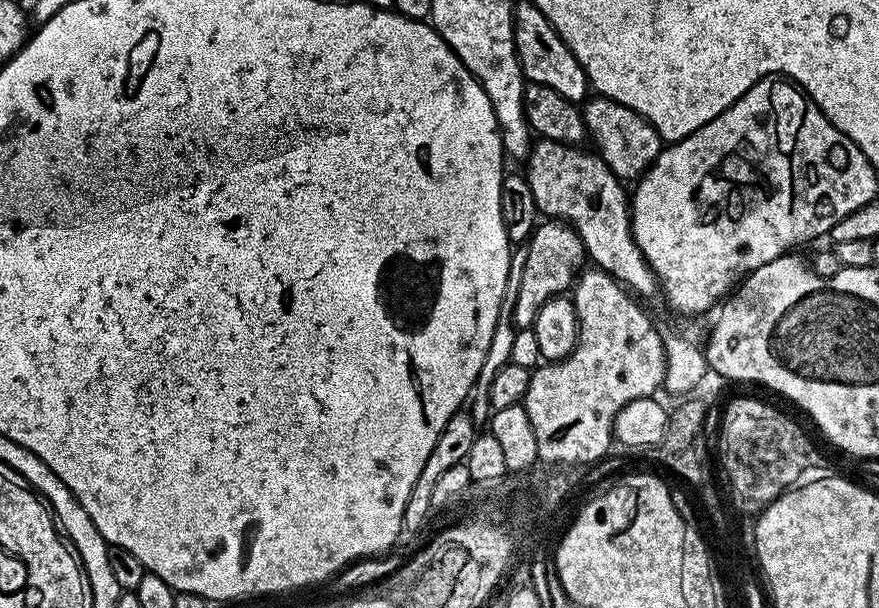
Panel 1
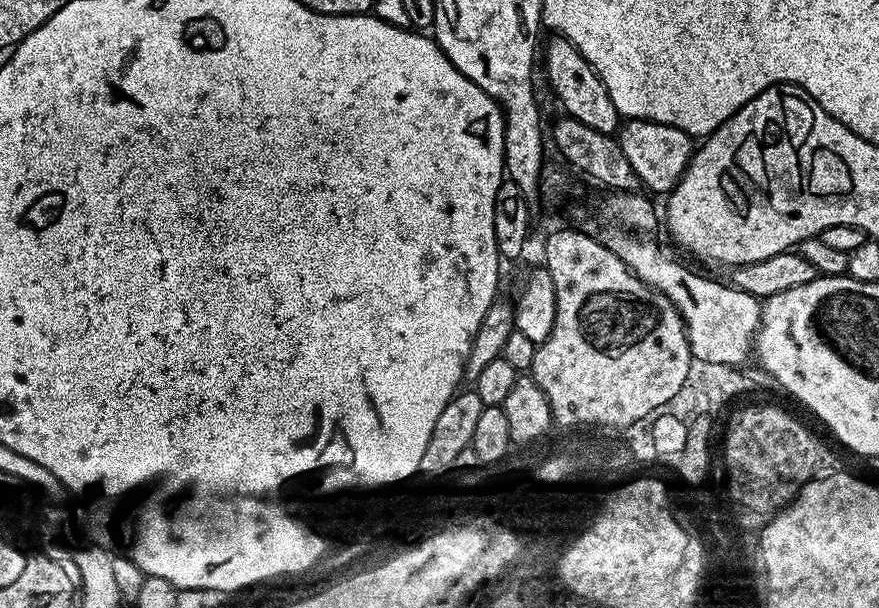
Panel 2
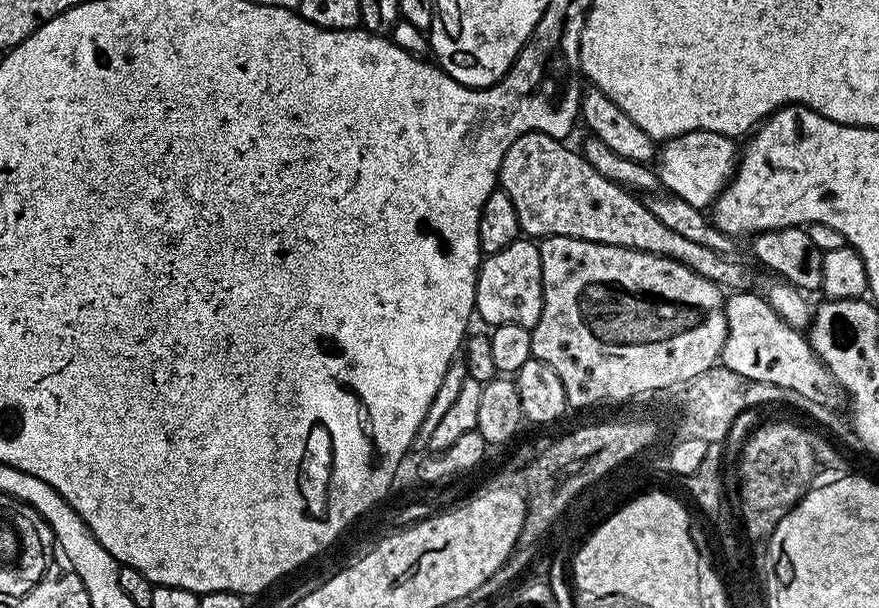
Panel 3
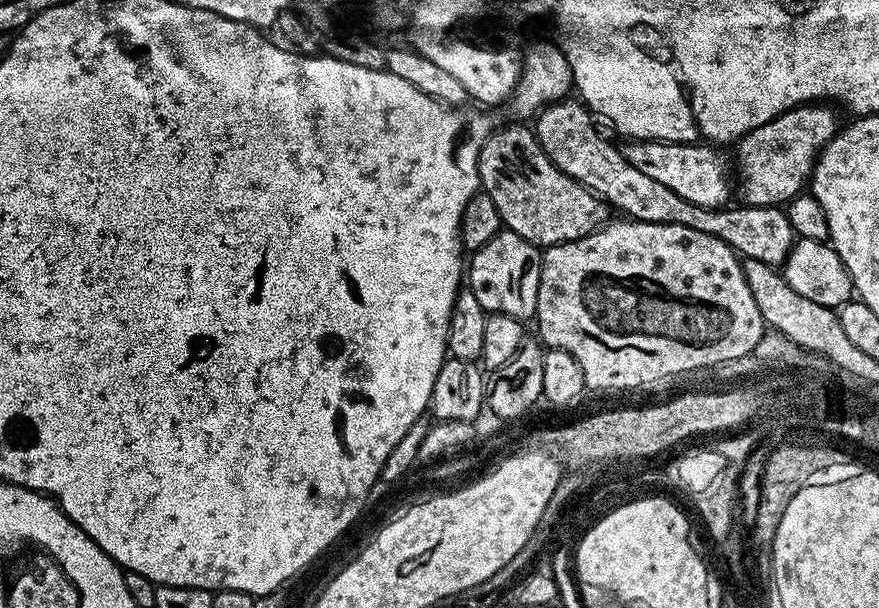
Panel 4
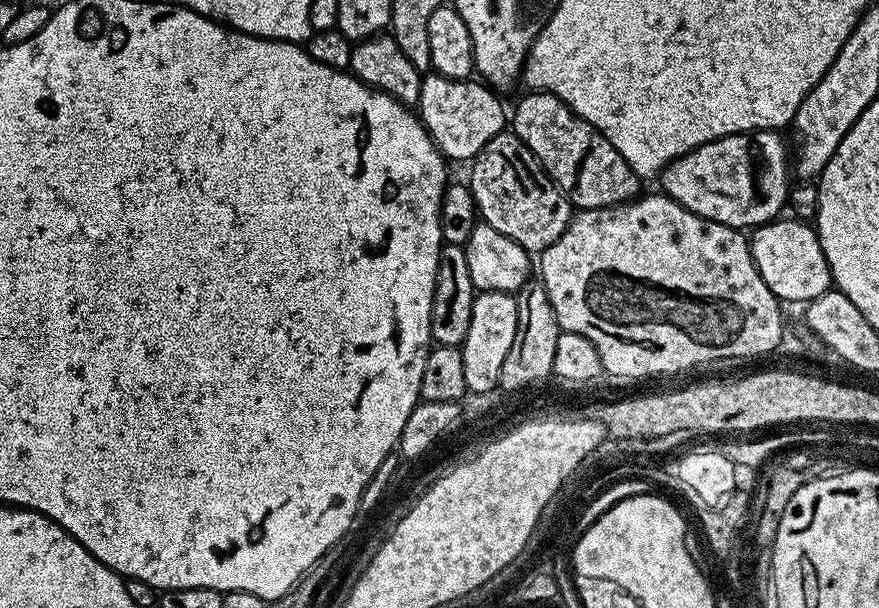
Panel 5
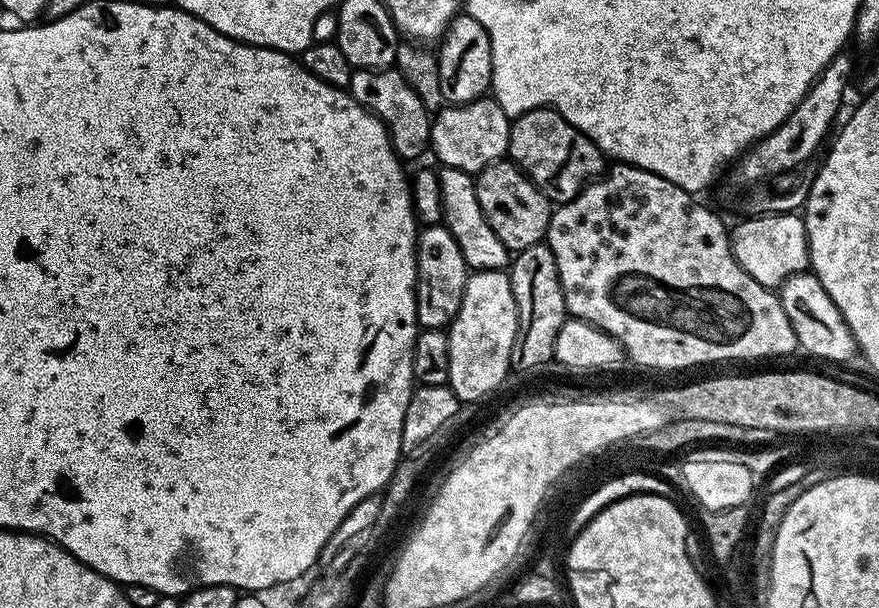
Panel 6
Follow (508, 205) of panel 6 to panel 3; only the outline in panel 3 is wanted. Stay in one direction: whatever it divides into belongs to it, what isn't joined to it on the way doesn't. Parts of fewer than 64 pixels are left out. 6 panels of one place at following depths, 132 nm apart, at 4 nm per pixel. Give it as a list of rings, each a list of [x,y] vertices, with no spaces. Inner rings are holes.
[[[527,132],[512,143],[510,150],[506,150],[502,158],[498,184],[506,194],[510,194],[510,202],[514,202],[514,211],[518,214],[520,231],[525,237],[569,236],[599,244],[622,246],[682,262],[702,278],[714,282],[721,290],[748,290],[753,287],[752,272],[742,261],[734,260],[731,255],[724,255],[709,246],[682,238],[677,231],[664,226],[650,212],[647,203],[639,195],[623,188],[621,184],[610,182],[610,178],[602,178],[602,174],[598,174],[598,170],[594,170],[594,166],[590,166],[590,162],[586,162],[586,158],[577,149],[575,152],[574,149],[567,148],[568,146],[565,141],[555,140],[553,136],[541,132]]]

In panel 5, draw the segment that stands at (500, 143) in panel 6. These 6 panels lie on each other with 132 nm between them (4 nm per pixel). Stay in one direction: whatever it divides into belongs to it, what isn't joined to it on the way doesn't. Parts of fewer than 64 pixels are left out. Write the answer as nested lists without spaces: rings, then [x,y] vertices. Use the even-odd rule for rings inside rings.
[[[429,71],[420,82],[420,97],[415,107],[424,129],[443,154],[445,161],[471,162],[498,133],[506,128],[506,108],[489,85],[479,79],[455,80]]]

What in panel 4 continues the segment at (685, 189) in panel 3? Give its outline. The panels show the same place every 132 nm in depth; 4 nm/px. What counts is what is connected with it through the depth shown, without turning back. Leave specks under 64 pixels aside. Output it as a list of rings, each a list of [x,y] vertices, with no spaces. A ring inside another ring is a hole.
[[[813,102],[811,104],[802,104],[798,108],[789,108],[788,111],[783,112],[778,118],[774,118],[770,122],[766,122],[762,126],[758,126],[752,132],[748,132],[741,136],[739,140],[735,141],[734,149],[736,148],[736,160],[734,156],[734,164],[740,167],[740,176],[738,172],[738,192],[744,195],[743,203],[748,206],[784,206],[789,200],[793,200],[795,196],[801,195],[805,191],[806,185],[812,179],[812,170],[816,167],[816,160],[823,152],[824,147],[836,136],[838,131],[838,123],[836,124],[835,107],[829,106],[824,102]]]

